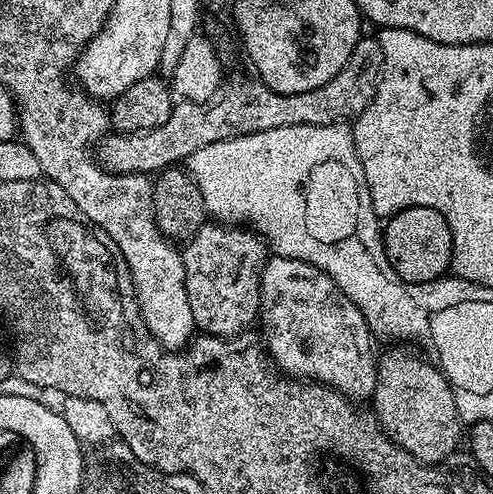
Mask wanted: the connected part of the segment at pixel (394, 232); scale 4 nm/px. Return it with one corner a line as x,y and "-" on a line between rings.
407,208
384,223
383,237
387,260
401,277
402,283
434,282
450,269
453,261
453,241
447,220
435,208

